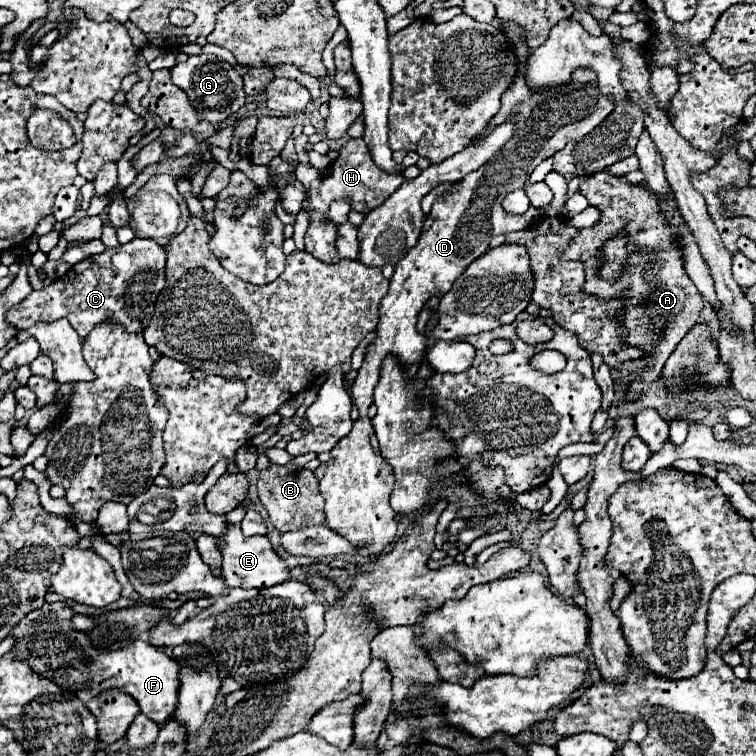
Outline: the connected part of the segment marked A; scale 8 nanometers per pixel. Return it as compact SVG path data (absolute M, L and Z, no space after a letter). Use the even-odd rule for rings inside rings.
M597 172L587 176L579 184L579 192L589 200L591 206L601 210L601 218L593 228L583 228L577 232L577 236L571 240L569 250L563 252L563 258L585 262L587 282L583 290L587 294L597 294L601 298L613 298L621 292L627 294L623 312L623 336L627 344L645 350L645 358L639 364L643 370L635 378L631 392L625 396L627 400L633 400L637 394L647 390L647 384L651 380L659 376L673 348L695 324L699 310L703 308L703 298L701 294L697 294L697 288L685 274L681 252L673 242L673 232L667 228L665 218L661 218L657 198L653 198L653 194L649 194L643 184L633 186L619 176ZM619 228L625 228L631 234L631 242L637 246L637 252L633 254L637 256L637 264L627 264L623 276L617 282L603 282L597 278L597 268L601 264L597 260L597 252L605 244L605 240L617 234Z

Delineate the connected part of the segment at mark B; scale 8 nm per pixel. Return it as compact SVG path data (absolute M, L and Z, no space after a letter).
M271 464L265 472L261 472L257 490L259 490L259 500L269 512L269 518L273 526L279 532L295 532L305 526L317 526L323 524L325 514L323 514L323 496L319 494L319 482L313 476L311 470L305 470L301 466L275 466Z

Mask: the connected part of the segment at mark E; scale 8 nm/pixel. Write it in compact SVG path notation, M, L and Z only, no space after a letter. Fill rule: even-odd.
M229 526L227 534L219 538L223 548L223 578L229 588L265 588L287 582L291 578L291 570L287 562L273 550L267 536L243 536L241 528Z

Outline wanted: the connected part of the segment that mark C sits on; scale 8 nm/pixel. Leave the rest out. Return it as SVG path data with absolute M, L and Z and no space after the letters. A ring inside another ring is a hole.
M133 238L123 246L85 258L43 290L31 292L21 304L7 312L7 322L19 330L25 330L39 320L53 322L57 318L67 318L79 336L87 336L99 320L113 318L113 322L123 324L129 332L143 332L153 316L153 306L163 286L165 250L155 240Z

